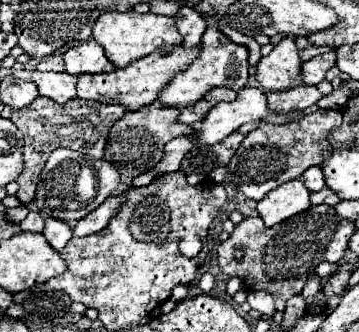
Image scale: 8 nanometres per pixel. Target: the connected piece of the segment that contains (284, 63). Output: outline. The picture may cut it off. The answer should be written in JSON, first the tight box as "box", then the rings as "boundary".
{"box":[257,38,301,90],"boundary":[[[283,38],[269,56],[257,64],[257,80],[265,90],[287,90],[301,72],[295,38]]]}

